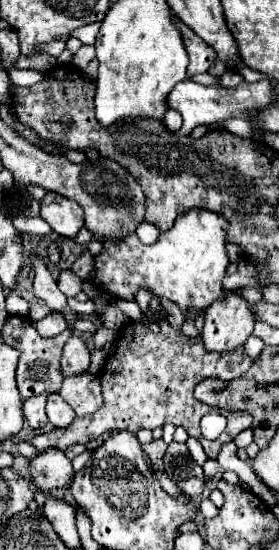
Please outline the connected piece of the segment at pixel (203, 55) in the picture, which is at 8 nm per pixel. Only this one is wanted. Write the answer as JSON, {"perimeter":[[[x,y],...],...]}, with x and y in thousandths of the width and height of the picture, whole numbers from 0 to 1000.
{"perimeter":[[[627,33],[627,44],[642,47],[642,55],[656,58],[656,73],[663,73],[663,87],[677,98],[677,120],[670,120],[670,138],[699,138],[699,135],[728,135],[749,131],[749,124],[763,120],[763,113],[778,109],[778,95],[735,80],[685,51],[670,51],[649,36]]]}

